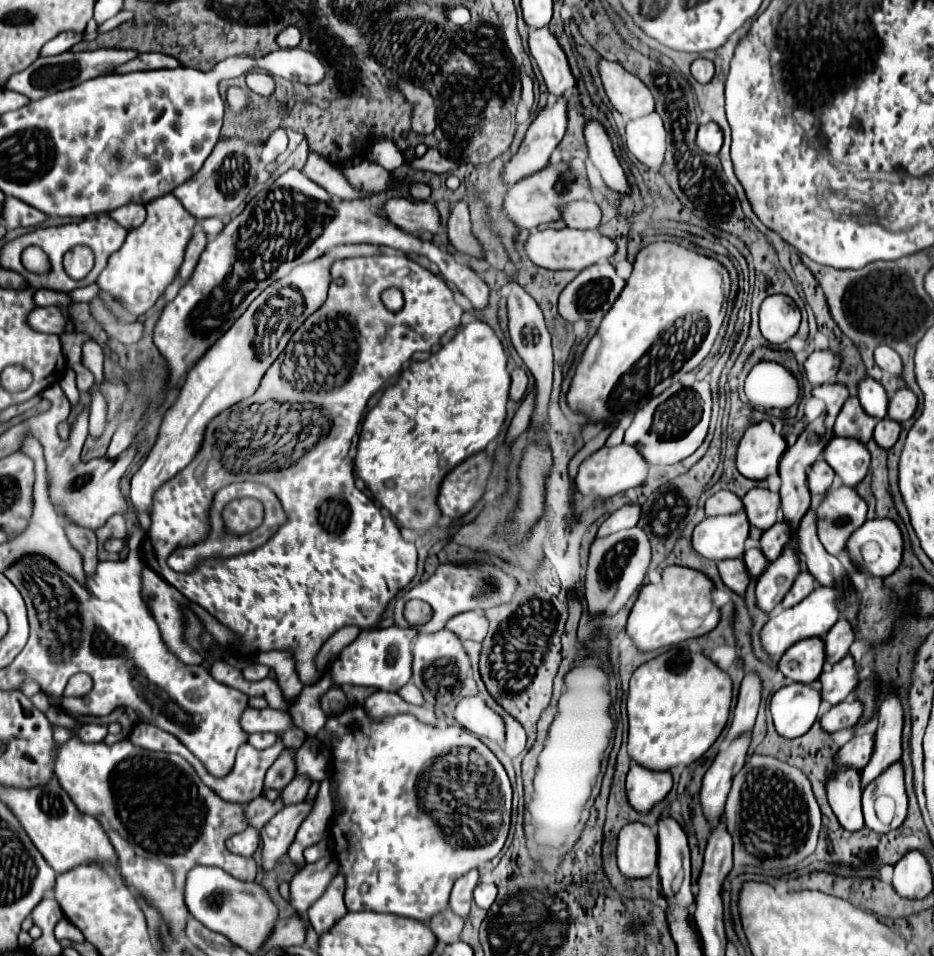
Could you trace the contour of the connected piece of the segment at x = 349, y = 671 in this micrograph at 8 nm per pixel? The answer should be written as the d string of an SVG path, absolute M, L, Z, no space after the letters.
M385 627L385 629L365 629L359 637L347 645L335 663L331 665L331 675L335 685L351 683L363 687L375 687L381 691L399 691L411 679L411 641L419 631L413 627Z

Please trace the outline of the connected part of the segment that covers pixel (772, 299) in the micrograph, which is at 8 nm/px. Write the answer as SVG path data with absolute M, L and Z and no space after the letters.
M769 295L759 309L759 329L769 343L785 343L799 329L801 313L787 295Z

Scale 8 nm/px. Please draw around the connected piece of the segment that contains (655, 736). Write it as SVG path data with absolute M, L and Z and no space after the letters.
M669 649L643 663L629 681L627 753L633 763L649 771L671 771L697 761L719 737L731 705L731 679L703 653Z

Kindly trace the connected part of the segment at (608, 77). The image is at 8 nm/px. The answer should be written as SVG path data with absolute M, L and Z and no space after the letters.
M599 59L597 69L605 95L625 119L641 117L655 109L653 95L649 93L645 83L641 83L639 77L627 73L619 63Z

